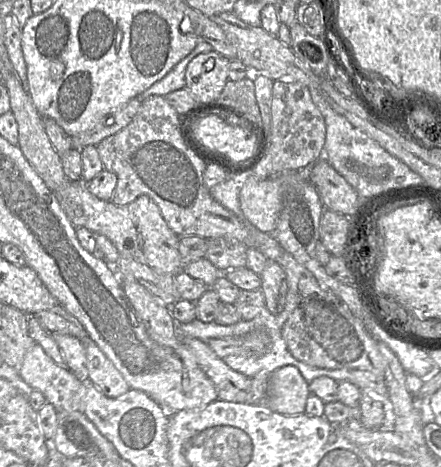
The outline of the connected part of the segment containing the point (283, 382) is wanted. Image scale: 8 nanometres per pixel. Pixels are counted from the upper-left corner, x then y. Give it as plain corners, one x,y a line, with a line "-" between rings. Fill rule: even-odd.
286,365
271,373
266,405
282,415
300,415
305,412
309,393
299,370

